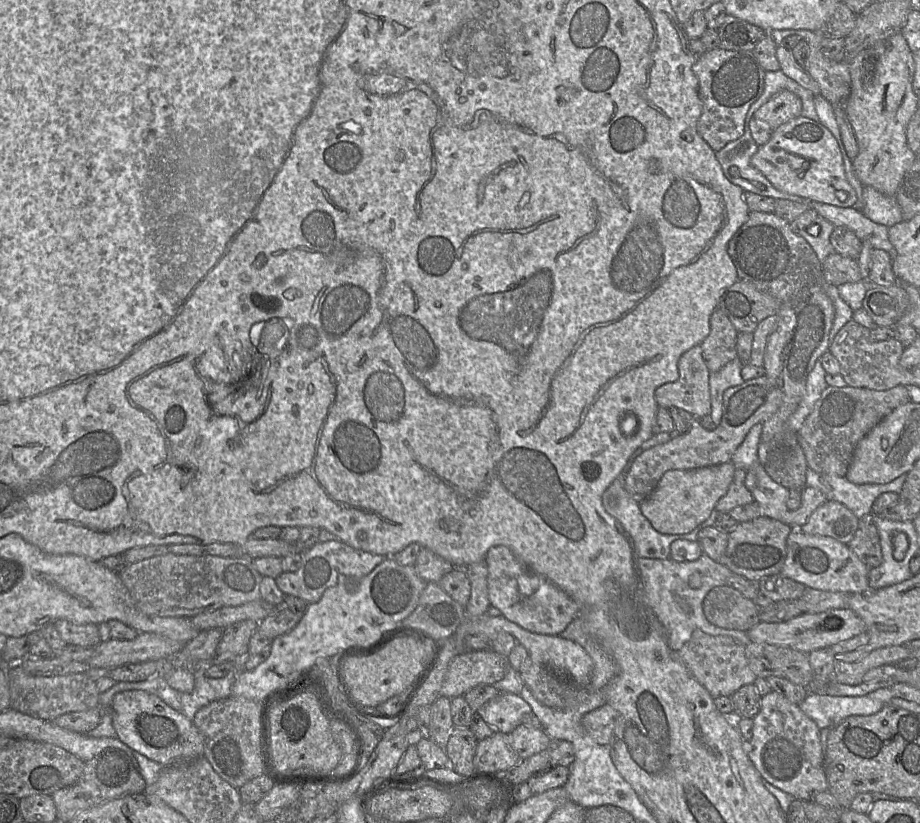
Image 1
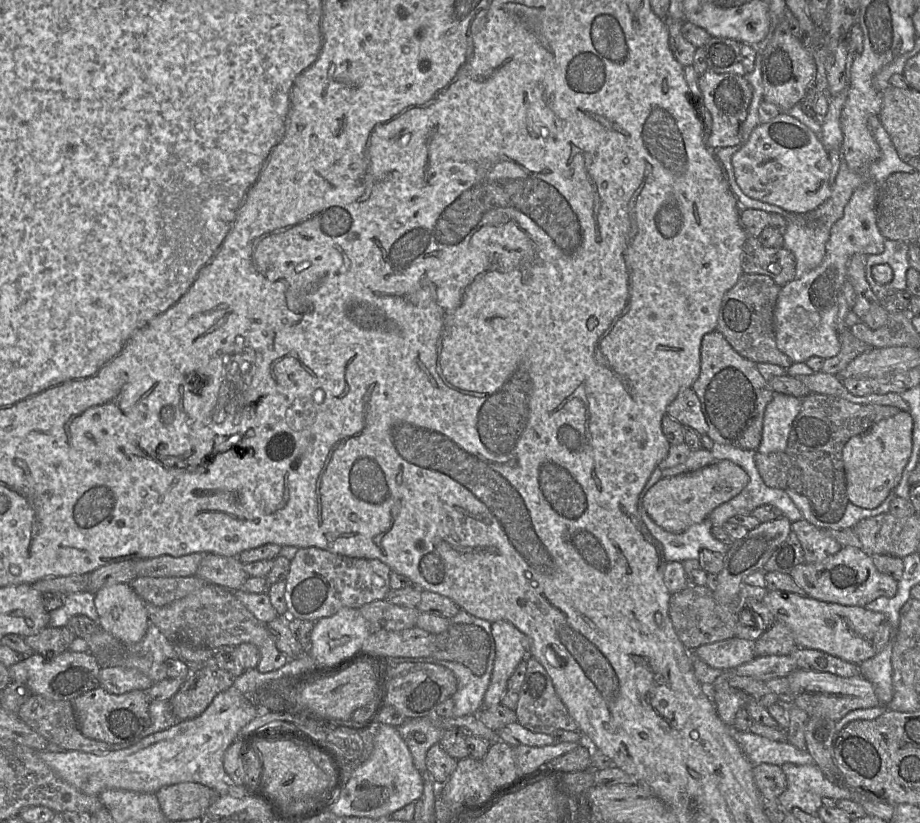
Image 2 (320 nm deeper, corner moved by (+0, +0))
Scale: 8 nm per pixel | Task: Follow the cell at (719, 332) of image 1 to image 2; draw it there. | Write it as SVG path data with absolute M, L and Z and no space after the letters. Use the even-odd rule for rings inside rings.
M717 330L703 336L701 368L692 388L697 394L708 424L707 435L716 443L757 451L763 419L774 390L760 374L757 363L741 356Z

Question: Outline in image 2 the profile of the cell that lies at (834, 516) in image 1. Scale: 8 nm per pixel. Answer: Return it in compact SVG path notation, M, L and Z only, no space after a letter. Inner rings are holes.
M805 519L792 522L791 527L800 540L805 563L818 563L842 548L825 530Z

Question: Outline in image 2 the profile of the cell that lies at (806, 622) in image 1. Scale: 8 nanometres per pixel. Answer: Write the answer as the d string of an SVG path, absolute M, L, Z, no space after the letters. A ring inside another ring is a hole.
M735 636L701 645L694 653L710 667L721 670L735 669L755 658L754 642Z

